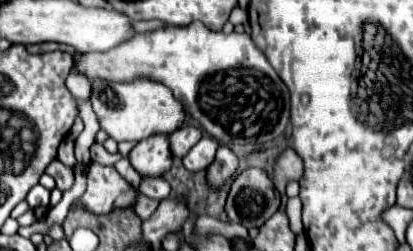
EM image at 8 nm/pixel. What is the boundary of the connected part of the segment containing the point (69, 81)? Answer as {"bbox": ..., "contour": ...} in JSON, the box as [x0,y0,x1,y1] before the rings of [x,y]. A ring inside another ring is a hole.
{"bbox":[66,68,90,100],"contour":[[[72,68],[68,78],[66,78],[66,86],[76,98],[88,100],[88,96],[90,96],[90,80],[86,78],[86,74],[82,74],[76,68]]]}

